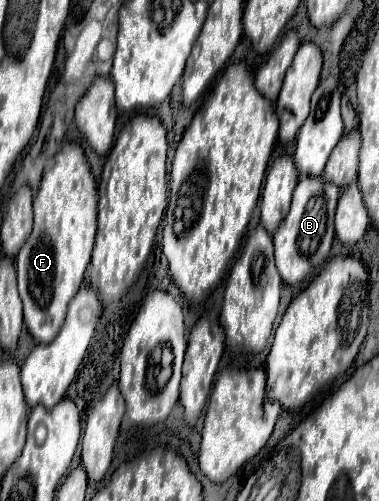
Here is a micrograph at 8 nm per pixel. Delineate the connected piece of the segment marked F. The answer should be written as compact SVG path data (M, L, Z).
M68 142L56 154L54 164L44 170L40 190L34 196L34 230L16 256L24 324L40 344L56 338L64 324L68 304L84 280L96 238L96 204L96 182L86 156L76 142Z

